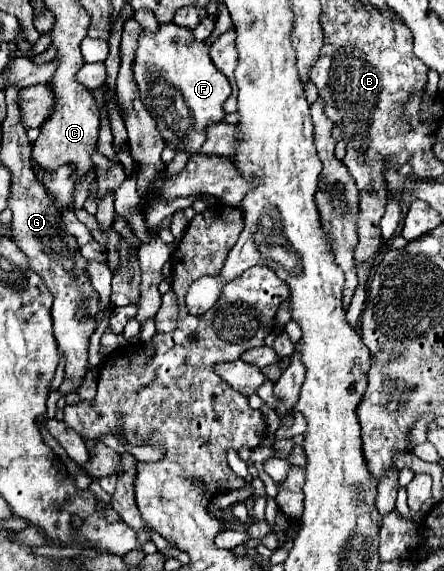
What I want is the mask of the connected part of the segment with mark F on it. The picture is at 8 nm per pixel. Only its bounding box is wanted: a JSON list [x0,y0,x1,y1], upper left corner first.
[133,22,231,150]

